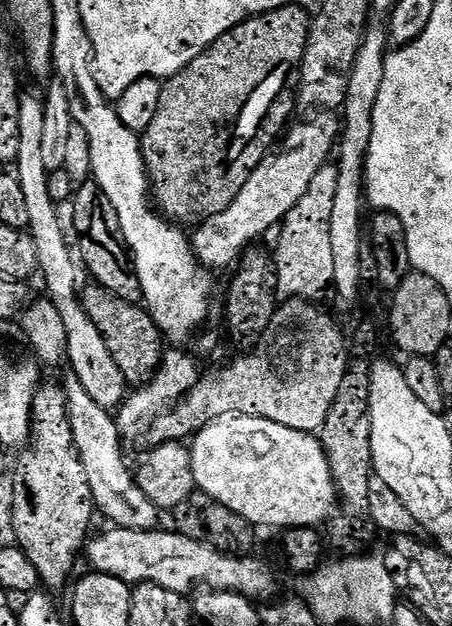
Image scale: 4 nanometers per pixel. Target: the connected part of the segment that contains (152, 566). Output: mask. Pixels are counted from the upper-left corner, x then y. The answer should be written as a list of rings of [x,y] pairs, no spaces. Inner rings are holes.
[[[113,526],[105,535],[89,538],[86,543],[86,559],[93,572],[118,577],[122,582],[129,585],[139,585],[141,583],[152,583],[155,587],[161,587],[167,591],[179,591],[188,593],[191,587],[196,587],[201,583],[201,588],[214,591],[235,591],[238,595],[259,601],[268,601],[276,591],[276,575],[260,559],[256,557],[241,557],[239,555],[225,555],[223,551],[216,551],[210,545],[194,541],[185,535],[176,534],[175,530],[155,529],[150,531],[136,531],[134,528],[122,528]]]

